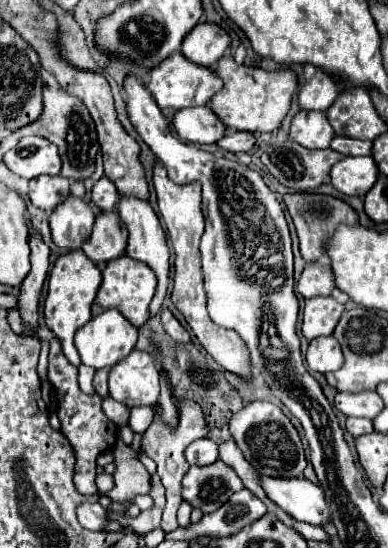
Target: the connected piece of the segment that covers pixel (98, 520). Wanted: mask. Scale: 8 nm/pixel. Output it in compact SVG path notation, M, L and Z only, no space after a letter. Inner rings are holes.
M81 503L77 507L77 519L85 529L91 531L103 531L103 527L107 525L105 509L99 503Z

